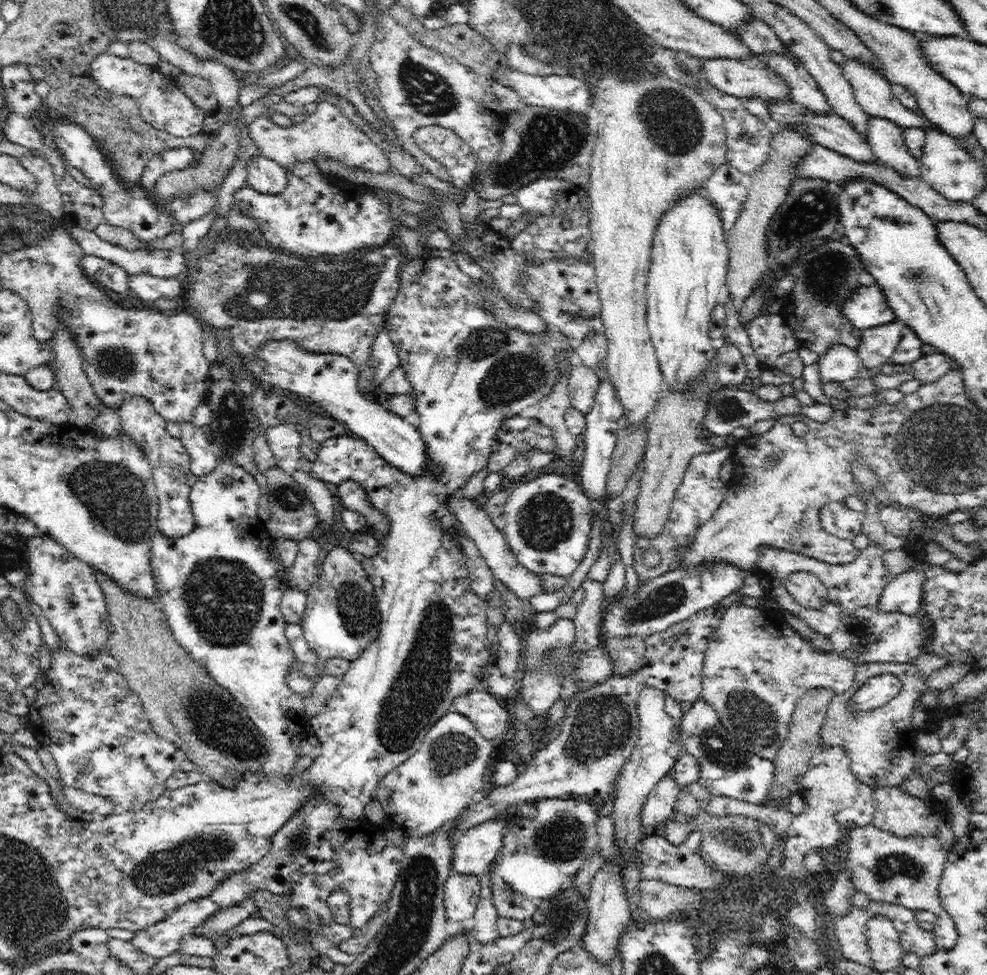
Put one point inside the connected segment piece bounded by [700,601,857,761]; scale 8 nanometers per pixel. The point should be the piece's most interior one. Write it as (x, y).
(754, 671)

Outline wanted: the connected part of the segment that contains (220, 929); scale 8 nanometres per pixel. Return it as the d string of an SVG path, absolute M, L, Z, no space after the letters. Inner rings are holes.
M248 897L236 908L220 910L218 914L210 916L204 926L196 928L197 934L203 934L210 939L215 934L226 934L229 930L236 928L243 920L246 920L255 913L255 904L252 897Z

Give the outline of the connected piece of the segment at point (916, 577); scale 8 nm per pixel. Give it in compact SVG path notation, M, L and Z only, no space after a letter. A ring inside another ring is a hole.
M912 569L895 576L882 590L878 609L913 615L919 612L922 603L924 569Z

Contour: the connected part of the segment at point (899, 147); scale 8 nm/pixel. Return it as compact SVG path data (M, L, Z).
M869 117L868 143L872 153L882 164L892 167L903 178L916 178L920 172L919 159L908 151L902 135L903 129L891 120Z

